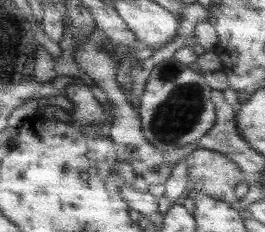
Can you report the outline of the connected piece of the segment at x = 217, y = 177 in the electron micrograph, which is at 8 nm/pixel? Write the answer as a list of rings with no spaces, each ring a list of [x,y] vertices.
[[[192,151],[188,157],[188,171],[190,189],[206,193],[208,197],[236,205],[248,193],[238,165],[218,151]]]

